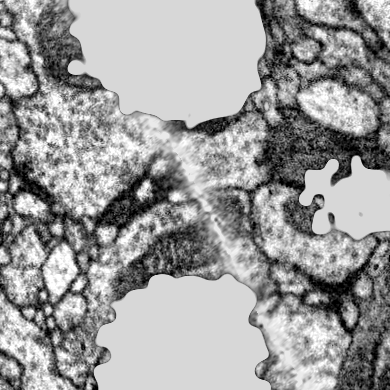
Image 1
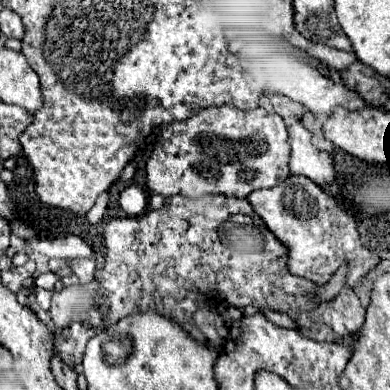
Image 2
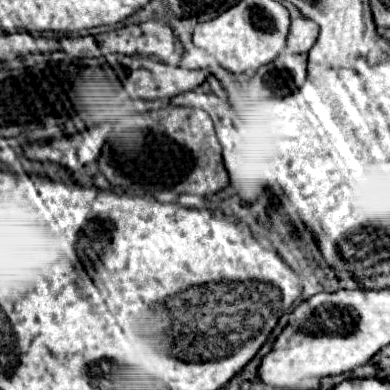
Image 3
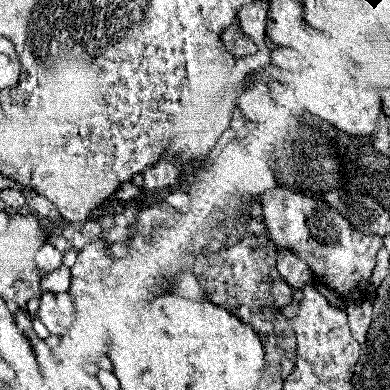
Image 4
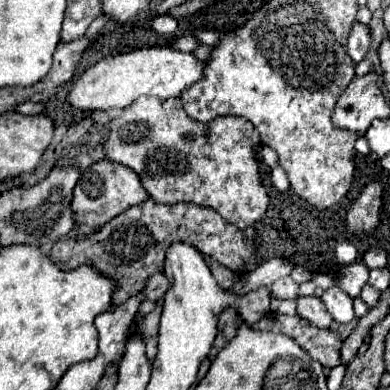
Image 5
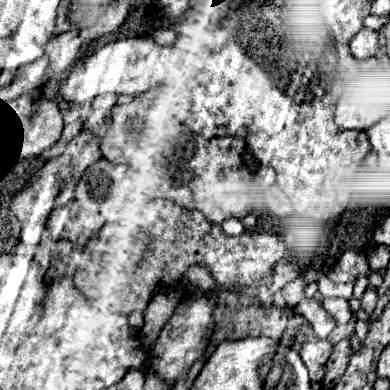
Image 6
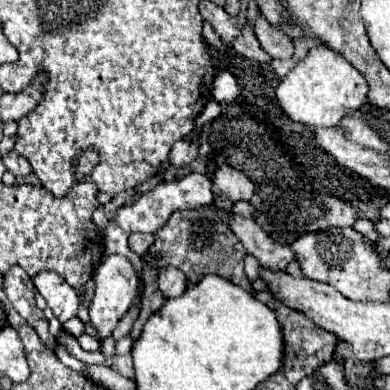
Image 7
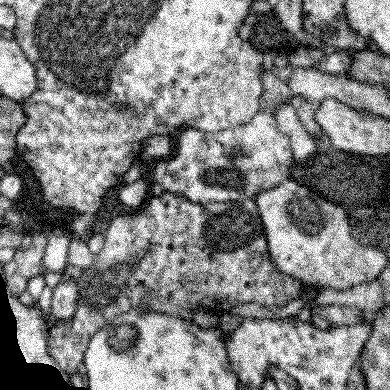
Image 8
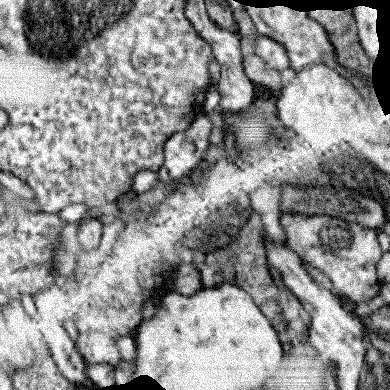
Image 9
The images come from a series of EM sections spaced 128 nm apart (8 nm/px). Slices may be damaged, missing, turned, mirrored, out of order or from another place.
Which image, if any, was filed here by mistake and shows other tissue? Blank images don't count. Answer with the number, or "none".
3

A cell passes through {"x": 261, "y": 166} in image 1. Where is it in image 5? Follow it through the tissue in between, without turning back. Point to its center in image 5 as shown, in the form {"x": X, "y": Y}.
{"x": 212, "y": 163}

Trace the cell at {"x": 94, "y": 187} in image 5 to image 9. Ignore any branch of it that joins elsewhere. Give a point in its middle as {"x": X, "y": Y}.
{"x": 346, "y": 252}

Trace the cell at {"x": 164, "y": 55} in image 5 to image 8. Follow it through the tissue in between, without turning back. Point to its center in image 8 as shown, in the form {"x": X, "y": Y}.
{"x": 316, "y": 86}

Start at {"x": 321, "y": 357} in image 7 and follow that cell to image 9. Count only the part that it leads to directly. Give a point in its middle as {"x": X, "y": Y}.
{"x": 224, "y": 238}

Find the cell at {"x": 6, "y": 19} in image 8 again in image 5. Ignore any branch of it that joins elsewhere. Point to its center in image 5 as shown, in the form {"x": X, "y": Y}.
{"x": 357, "y": 46}

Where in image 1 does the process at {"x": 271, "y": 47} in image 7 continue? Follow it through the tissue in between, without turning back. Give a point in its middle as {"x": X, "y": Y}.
{"x": 308, "y": 50}

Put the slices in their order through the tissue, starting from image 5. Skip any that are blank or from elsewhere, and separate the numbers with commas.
5, 6, 2, 8, 1, 4, 9, 7

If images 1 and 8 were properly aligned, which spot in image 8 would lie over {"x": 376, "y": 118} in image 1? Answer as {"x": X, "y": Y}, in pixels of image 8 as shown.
{"x": 382, "y": 127}

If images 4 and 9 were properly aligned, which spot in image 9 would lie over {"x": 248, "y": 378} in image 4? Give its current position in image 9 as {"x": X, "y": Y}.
{"x": 252, "y": 378}

